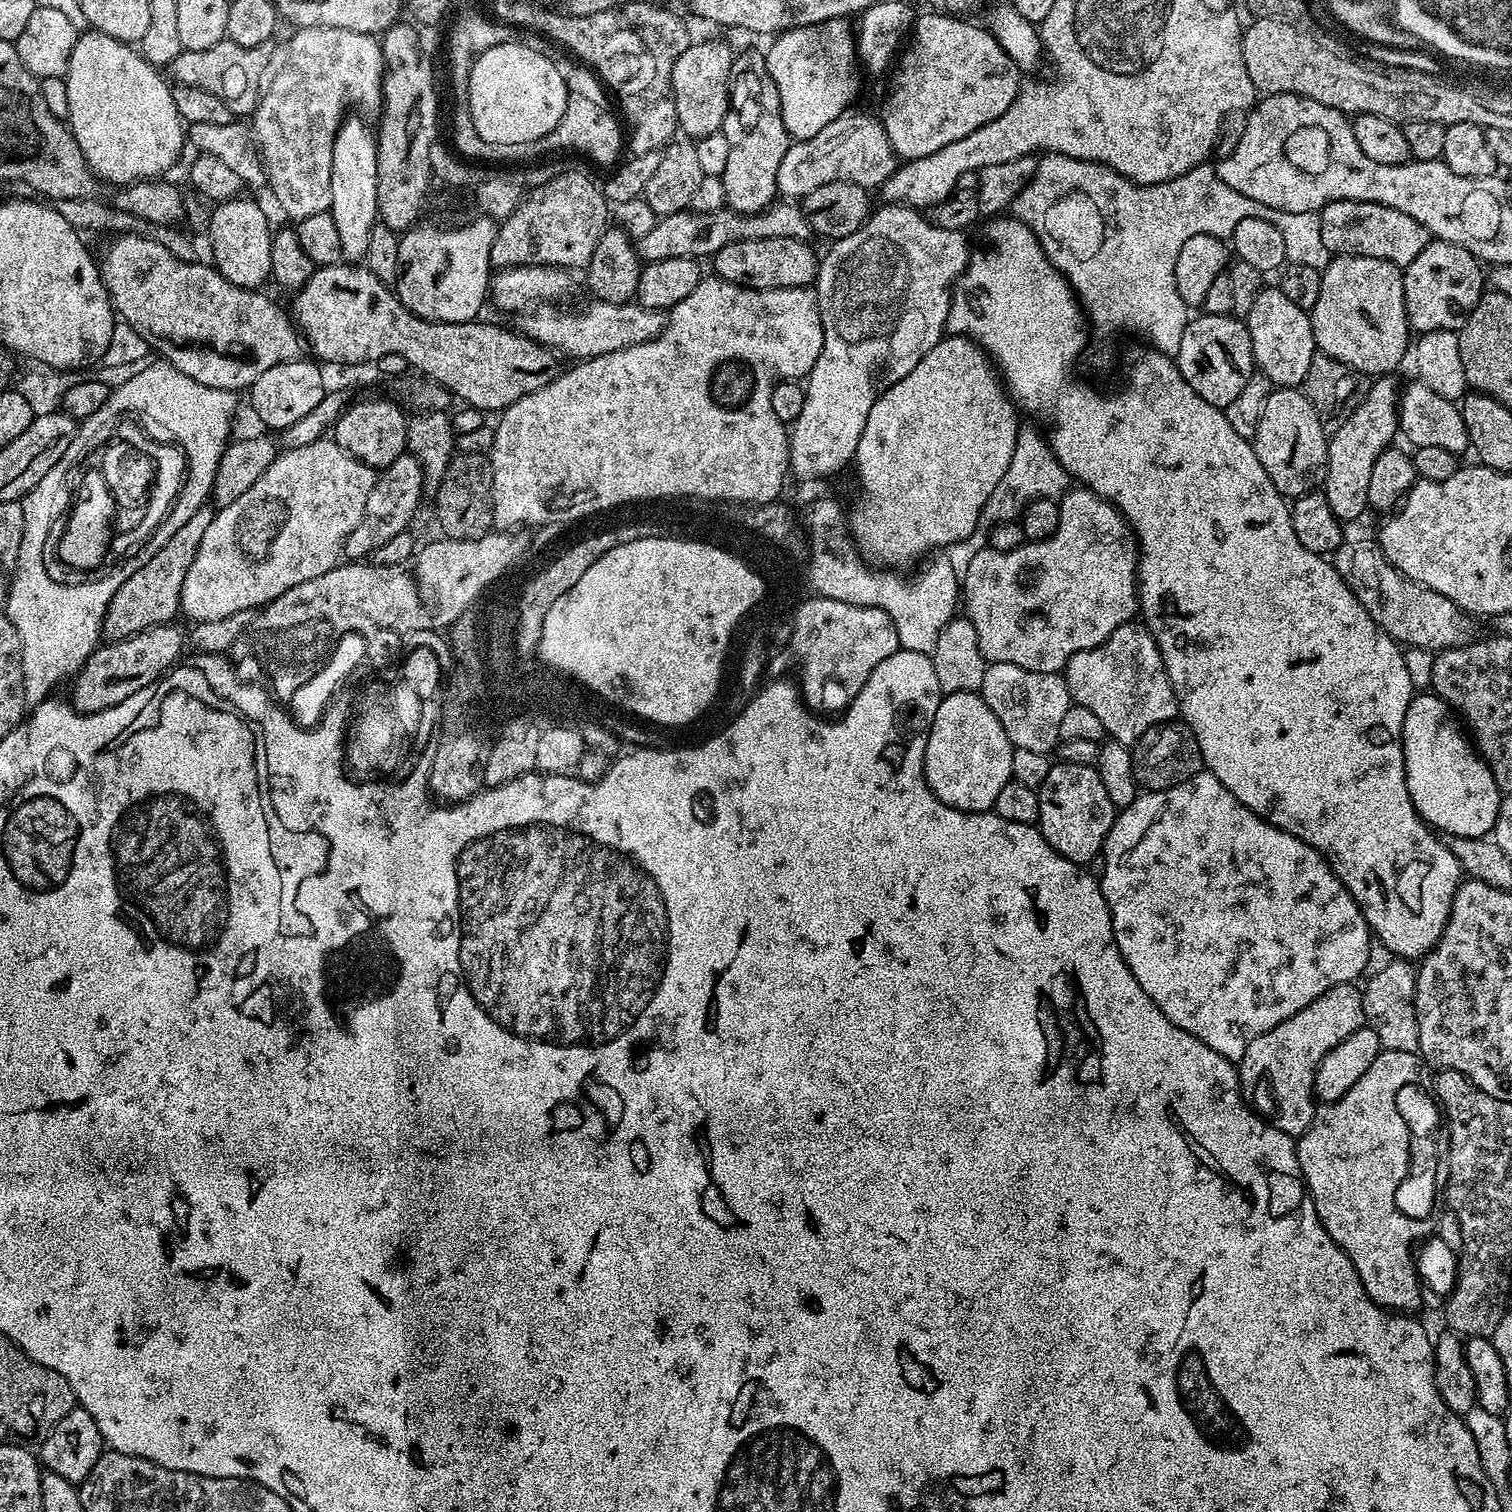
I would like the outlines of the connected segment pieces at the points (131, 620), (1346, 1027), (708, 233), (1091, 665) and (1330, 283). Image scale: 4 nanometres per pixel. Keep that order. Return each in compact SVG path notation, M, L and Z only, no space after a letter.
M205 506L196 511L190 522L185 522L174 538L170 538L165 544L159 545L147 557L141 568L133 568L129 571L126 582L118 586L118 594L110 602L110 606L104 615L103 635L109 641L124 640L139 632L145 632L159 624L175 621L181 611L180 595L182 594L182 582L186 582L186 570L194 562L194 554L198 554L198 546L210 527L214 512L211 507Z
M1355 983L1339 984L1326 990L1326 994L1314 998L1314 1002L1298 1010L1298 1014L1286 1018L1286 1022L1278 1022L1274 1030L1266 1030L1266 1034L1254 1038L1254 1042L1246 1046L1246 1054L1238 1061L1240 1091L1245 1101L1279 1132L1299 1138L1308 1131L1314 1111L1313 1084L1317 1066L1334 1046L1338 1046L1344 1038L1349 1038L1350 1034L1365 1027L1364 993L1356 987Z
M790 200L775 201L763 211L756 212L754 215L746 215L729 208L706 213L685 210L683 212L675 212L669 216L659 217L654 230L650 230L650 234L646 234L646 238L639 240L638 253L640 260L644 262L665 260L666 258L686 258L687 256L703 260L702 258L704 257L707 259L715 256L718 250L722 250L722 247L728 246L733 242L761 240L762 238L797 237L800 234L799 231L801 229L804 230L805 226L806 221L803 209Z
M1129 622L1118 626L1106 642L1074 654L1062 675L1073 704L1081 704L1098 714L1105 733L1119 744L1135 745L1155 724L1167 724L1177 719L1176 695L1168 681L1160 648L1143 623Z
M1333 255L1329 259L1328 265L1323 268L1320 273L1322 278L1322 290L1318 290L1318 302L1314 302L1314 306L1310 309L1312 317L1312 333L1314 334L1314 342L1317 349L1323 355L1330 358L1338 358L1338 362L1346 362L1346 366L1350 366L1354 370L1363 372L1369 378L1377 378L1379 376L1387 376L1395 373L1396 367L1404 360L1404 355L1409 355L1410 340L1408 344L1408 336L1410 337L1410 329L1408 327L1408 315L1406 314L1406 298L1404 297L1404 274L1401 265L1383 260L1382 258L1366 258L1365 256L1337 256Z

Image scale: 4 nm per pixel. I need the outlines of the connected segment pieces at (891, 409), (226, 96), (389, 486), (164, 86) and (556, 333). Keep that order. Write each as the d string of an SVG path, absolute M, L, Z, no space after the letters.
M951 334L939 340L934 350L930 350L930 354L926 354L926 358L922 358L922 362L918 362L918 366L914 366L910 374L906 374L906 378L891 381L877 395L874 406L870 406L870 418L866 418L866 430L862 430L862 438L858 438L854 469L860 475L860 497L857 498L852 512L850 508L848 516L852 539L856 541L857 550L869 565L896 570L901 567L899 564L912 564L919 556L927 557L937 550L947 549L949 544L962 542L977 532L986 498L990 498L994 486L1002 482L1002 474L1006 474L1006 466L1010 466L1010 458L1014 458L1016 432L1022 423L1021 417L1016 417L1016 412L1018 413L1017 405L1008 395L988 353L968 337Z
M225 38L210 46L210 50L180 51L178 58L174 58L170 65L173 76L171 79L176 84L198 86L198 90L206 90L222 98L222 102L230 106L233 117L248 118L255 112L256 101L262 91L262 81L265 79L264 63L268 60L266 53L264 48L243 48L233 40Z
M410 454L394 458L394 462L390 462L390 466L377 475L374 490L370 490L370 498L366 498L362 522L358 522L354 530L350 530L350 538L346 538L344 543L343 555L352 562L363 561L394 535L409 531L408 523L415 518L416 511L420 508L420 499L424 495L424 471L420 463Z
M95 30L77 35L68 70L62 80L62 91L68 99L66 120L86 162L101 181L109 180L115 186L123 186L137 180L163 177L168 174L164 172L175 166L180 151L186 148L186 128L174 106L172 88L169 81L164 81L156 72L159 71L133 45Z
M596 300L589 308L581 312L563 312L560 306L552 302L535 305L519 317L519 331L531 340L537 340L553 350L576 356L577 361L589 360L591 356L610 354L626 346L650 342L663 334L668 325L669 313L659 308L643 308L639 302L626 304L607 304Z

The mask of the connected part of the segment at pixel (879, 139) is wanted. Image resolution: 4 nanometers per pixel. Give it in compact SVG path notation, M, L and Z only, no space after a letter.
M845 114L838 117L830 126L818 130L814 138L789 143L786 154L782 158L782 166L778 166L778 182L776 191L784 198L802 198L810 194L810 190L818 190L818 186L826 186L826 182L849 180L869 190L879 189L892 177L898 167L898 157L890 146L890 138L886 134L883 123L872 116L852 116Z

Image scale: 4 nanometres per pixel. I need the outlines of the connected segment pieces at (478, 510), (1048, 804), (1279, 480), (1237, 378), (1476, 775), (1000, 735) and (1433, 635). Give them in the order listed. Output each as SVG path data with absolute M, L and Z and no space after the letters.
M456 454L440 485L434 489L436 520L449 540L477 540L493 531L492 523L492 466L487 455Z
M1053 763L1046 782L1038 789L1040 794L1040 833L1062 858L1086 866L1094 854L1102 851L1110 826L1116 821L1117 809L1102 786L1093 766Z
M1277 387L1270 398L1266 398L1262 418L1258 418L1254 447L1258 462L1262 462L1262 470L1266 470L1270 482L1274 482L1281 496L1305 496L1307 492L1315 492L1323 485L1327 472L1328 441L1329 437L1322 422L1318 422L1314 406L1310 406L1299 387Z
M1200 314L1197 320L1196 317L1189 319L1174 362L1180 367L1182 378L1186 378L1193 390L1206 398L1206 402L1221 410L1228 408L1230 402L1234 402L1234 398L1238 398L1239 392L1246 387L1246 382L1250 382L1254 371L1247 323L1232 314Z
M1413 695L1402 722L1406 786L1425 824L1441 833L1448 832L1449 837L1487 837L1496 827L1502 793L1494 782L1494 774L1459 727L1452 709L1439 696Z
M949 692L938 706L924 751L924 777L946 806L963 812L995 809L1002 786L1012 779L1012 743L979 692Z
M1352 540L1340 545L1334 553L1338 574L1350 586L1354 598L1374 618L1381 632L1401 646L1412 648L1460 648L1471 644L1477 635L1473 617L1462 611L1450 598L1424 588L1406 578L1384 557L1384 551L1368 540Z

